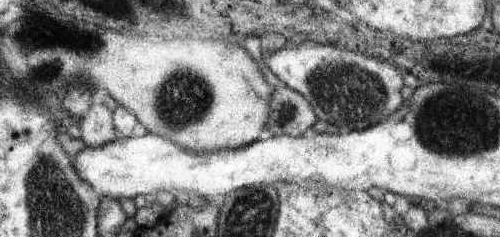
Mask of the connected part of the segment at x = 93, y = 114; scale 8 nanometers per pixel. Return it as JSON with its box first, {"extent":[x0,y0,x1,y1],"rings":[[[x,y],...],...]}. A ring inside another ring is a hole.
{"extent":[79,103,120,147],"rings":[[[91,103],[79,121],[79,136],[87,147],[100,147],[120,137],[112,123],[112,111],[102,103]]]}

